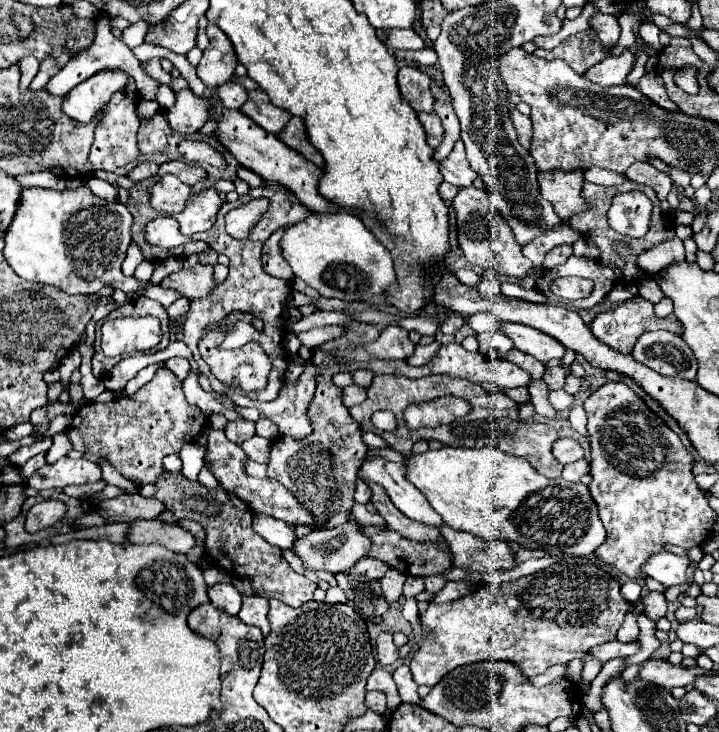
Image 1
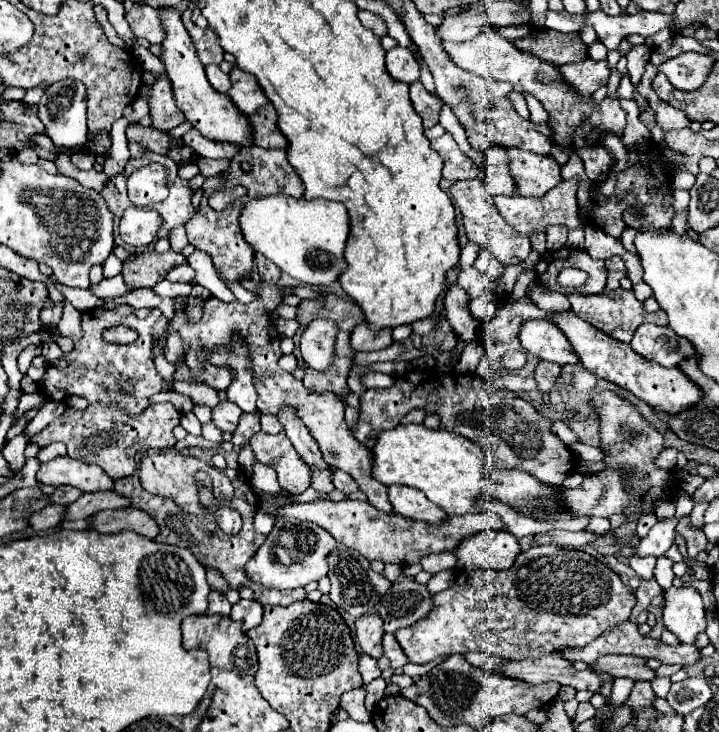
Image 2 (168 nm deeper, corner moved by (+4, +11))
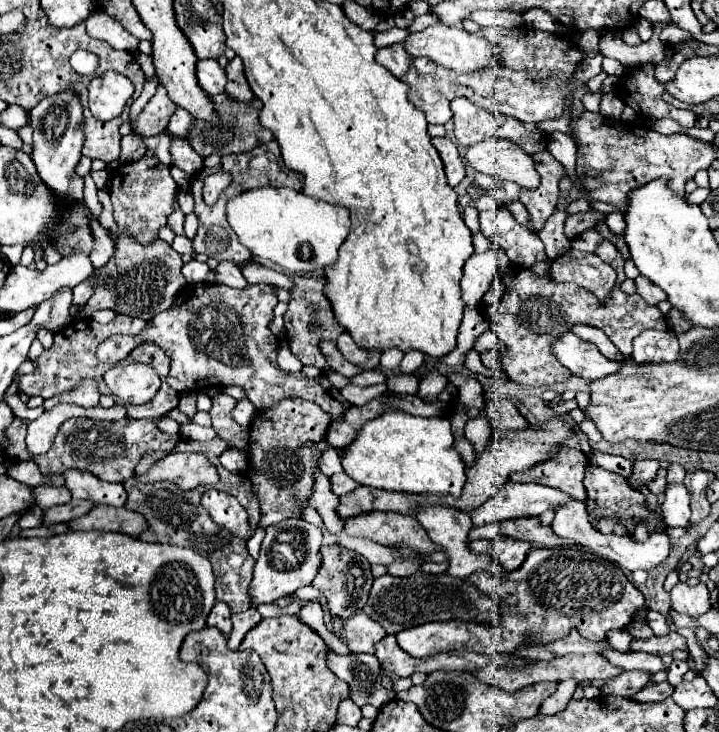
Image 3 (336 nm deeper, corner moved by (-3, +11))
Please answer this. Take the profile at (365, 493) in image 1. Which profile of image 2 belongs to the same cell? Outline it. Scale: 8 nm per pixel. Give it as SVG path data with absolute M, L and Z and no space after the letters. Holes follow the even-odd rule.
M336 469L336 473L332 475L332 483L334 483L334 487L336 487L338 491L342 491L342 493L356 493L356 491L358 491L356 481L354 481L348 473L342 473L340 469Z

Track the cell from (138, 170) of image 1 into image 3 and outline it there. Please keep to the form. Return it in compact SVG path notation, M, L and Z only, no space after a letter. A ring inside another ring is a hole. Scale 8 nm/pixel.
M129 133L121 139L121 163L131 163L131 161L139 161L145 155L147 147L143 143L143 139L135 133Z

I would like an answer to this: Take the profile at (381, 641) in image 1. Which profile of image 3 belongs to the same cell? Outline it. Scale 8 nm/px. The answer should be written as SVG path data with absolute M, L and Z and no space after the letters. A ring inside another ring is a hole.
M357 613L345 621L339 639L353 653L373 653L375 643L381 641L385 635L387 631L377 621L371 621L371 617L367 617L365 613Z

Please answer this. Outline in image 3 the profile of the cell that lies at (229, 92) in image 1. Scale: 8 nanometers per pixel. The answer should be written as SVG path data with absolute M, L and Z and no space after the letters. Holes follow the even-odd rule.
M201 59L201 61L197 61L195 75L197 75L199 87L207 95L219 95L219 93L223 93L227 77L225 77L223 67L219 67L219 63L215 59Z

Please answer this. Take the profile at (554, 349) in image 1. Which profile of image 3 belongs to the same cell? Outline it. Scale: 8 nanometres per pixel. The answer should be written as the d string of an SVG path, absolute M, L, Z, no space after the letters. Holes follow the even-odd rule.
M565 333L555 341L553 353L573 375L583 379L595 381L619 371L619 365L601 355L597 345L579 339L575 333Z

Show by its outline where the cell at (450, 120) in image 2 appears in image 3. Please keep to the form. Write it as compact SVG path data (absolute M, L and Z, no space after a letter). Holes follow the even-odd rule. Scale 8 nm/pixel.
M467 205L467 207L463 209L463 221L467 223L467 227L469 227L473 233L477 233L477 231L479 231L477 215L479 215L479 211L477 211L473 205Z

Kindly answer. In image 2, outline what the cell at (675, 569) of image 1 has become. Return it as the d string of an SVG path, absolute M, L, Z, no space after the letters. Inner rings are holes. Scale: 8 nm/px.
M666 519L666 521L658 521L652 529L650 529L650 533L644 537L644 539L640 539L640 543L634 547L634 545L630 545L630 547L626 547L624 551L622 551L622 555L626 557L626 559L630 559L630 557L634 557L634 555L638 555L638 557L648 557L648 555L652 555L652 557L662 557L662 555L666 555L666 551L670 549L670 545L674 543L674 529L676 529L676 519Z

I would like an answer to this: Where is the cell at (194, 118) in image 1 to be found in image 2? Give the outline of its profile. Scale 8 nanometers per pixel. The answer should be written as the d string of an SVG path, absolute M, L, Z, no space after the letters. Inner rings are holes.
M158 77L158 81L152 85L150 115L152 115L152 125L164 131L170 131L186 121L184 113L176 107L172 83L166 77Z

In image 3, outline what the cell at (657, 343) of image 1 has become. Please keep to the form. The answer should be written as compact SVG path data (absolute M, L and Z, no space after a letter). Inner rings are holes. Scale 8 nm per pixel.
M647 329L633 341L633 361L639 365L645 363L669 363L675 361L679 355L679 343L677 335L671 329L657 331L657 329Z

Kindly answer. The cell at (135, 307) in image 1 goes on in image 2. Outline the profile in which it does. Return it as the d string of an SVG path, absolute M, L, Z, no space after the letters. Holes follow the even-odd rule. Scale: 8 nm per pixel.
M120 305L118 309L96 309L96 311L86 311L82 317L82 327L84 327L84 339L80 343L76 343L74 351L68 355L62 355L58 361L54 361L48 369L44 379L38 383L40 389L60 401L68 395L82 395L86 397L90 403L100 401L100 403L118 403L124 405L124 409L128 409L128 413L142 413L148 407L148 397L158 393L158 391L170 391L172 385L168 381L164 381L152 361L152 327L156 325L156 321L162 317L160 309L152 309L148 317L138 319L134 315L134 307L130 305ZM116 325L132 325L132 329L136 329L140 333L140 337L136 339L136 343L120 347L120 345L104 345L104 341L100 341L100 333L106 327L114 327ZM106 385L110 391L100 391L100 387ZM118 387L128 387L130 393L136 395L136 399L124 399L124 397L116 397Z

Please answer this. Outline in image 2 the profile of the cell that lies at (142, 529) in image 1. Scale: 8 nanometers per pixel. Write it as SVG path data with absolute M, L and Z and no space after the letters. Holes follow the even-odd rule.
M126 507L126 509L114 509L114 511L100 511L96 515L92 515L92 529L100 531L100 533L120 533L120 531L136 531L144 537L156 539L160 535L160 527L156 525L156 521L134 507Z

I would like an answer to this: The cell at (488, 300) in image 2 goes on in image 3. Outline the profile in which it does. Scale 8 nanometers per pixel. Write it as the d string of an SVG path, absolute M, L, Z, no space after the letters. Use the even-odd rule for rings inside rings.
M487 329L485 333L481 333L477 339L475 339L475 351L477 353L485 353L485 351L491 351L495 345L497 345L497 337L495 337L495 331L493 329Z

